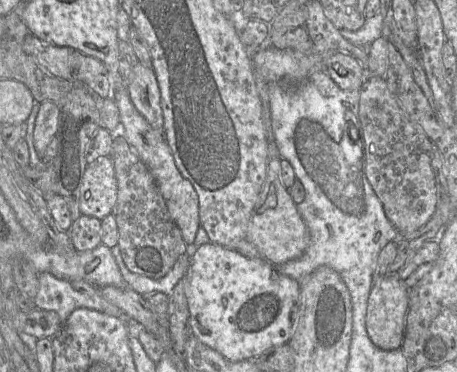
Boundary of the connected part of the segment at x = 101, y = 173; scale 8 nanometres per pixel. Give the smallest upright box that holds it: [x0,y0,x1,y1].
[79,156,117,220]

